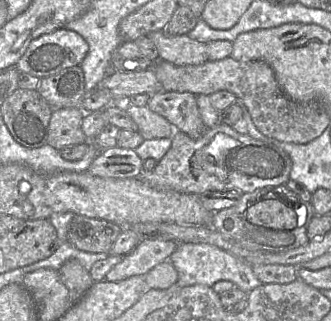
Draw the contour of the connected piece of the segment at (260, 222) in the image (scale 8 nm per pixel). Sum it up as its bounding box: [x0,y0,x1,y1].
[247,199,297,230]

